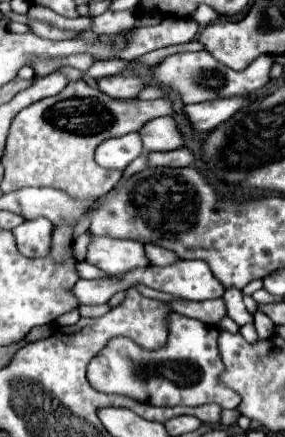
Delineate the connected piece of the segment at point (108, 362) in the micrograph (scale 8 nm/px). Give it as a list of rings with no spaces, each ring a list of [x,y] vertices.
[[[168,315],[168,341],[158,351],[146,351],[138,343],[126,337],[114,337],[106,347],[90,361],[88,381],[102,393],[130,395],[150,405],[206,405],[216,403],[222,409],[236,409],[240,395],[224,385],[218,385],[218,375],[224,371],[224,363],[216,345],[216,327],[204,325],[198,319]]]

